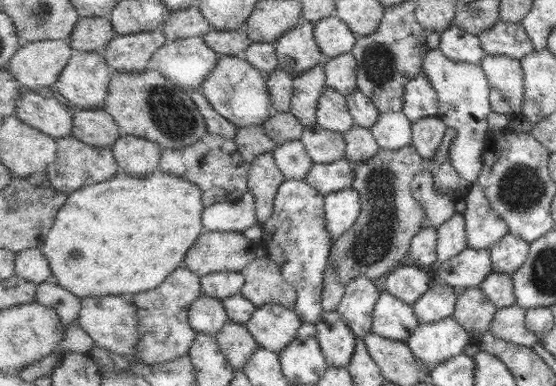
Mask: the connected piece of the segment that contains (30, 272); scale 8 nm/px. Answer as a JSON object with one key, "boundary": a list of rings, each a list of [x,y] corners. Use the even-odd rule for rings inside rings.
{"boundary":[[[38,248],[25,249],[17,254],[17,275],[40,285],[54,280],[49,258]]]}

